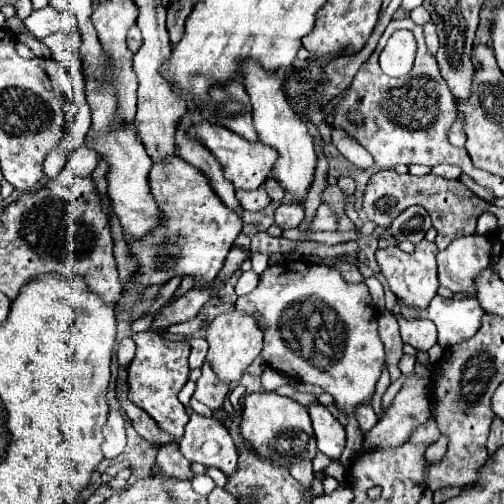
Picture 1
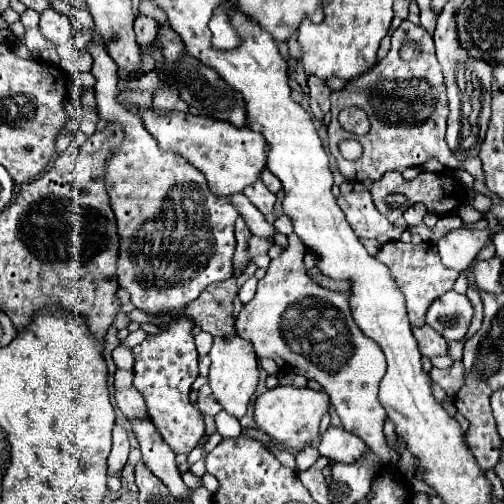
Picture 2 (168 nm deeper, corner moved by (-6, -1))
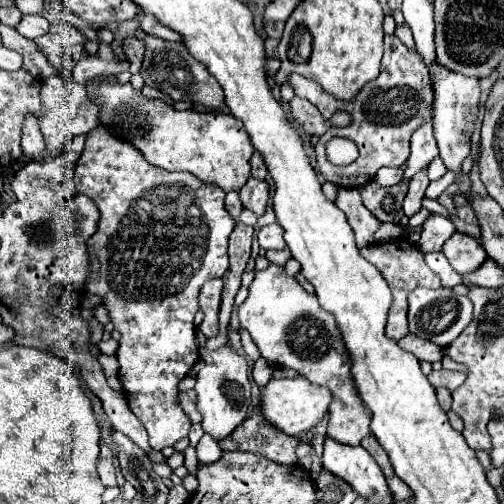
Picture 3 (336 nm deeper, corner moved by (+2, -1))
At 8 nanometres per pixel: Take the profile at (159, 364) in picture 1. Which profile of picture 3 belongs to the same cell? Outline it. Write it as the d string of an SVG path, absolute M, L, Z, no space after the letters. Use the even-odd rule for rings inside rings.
M96 127L92 129L88 135L86 135L86 145L84 145L84 151L76 163L76 169L74 169L74 185L76 185L76 191L80 191L82 195L88 195L98 211L100 211L100 219L98 219L98 227L96 227L96 233L90 237L87 241L88 249L94 249L94 253L89 250L89 259L91 263L96 257L96 271L92 273L92 276L87 278L86 291L102 297L102 305L108 309L108 315L110 315L110 321L114 323L114 329L120 331L120 347L116 351L116 357L118 357L118 363L120 363L120 371L118 371L118 379L122 383L122 389L124 389L124 395L126 395L126 401L128 401L128 407L130 411L140 419L140 423L146 427L148 435L150 435L150 447L156 449L156 451L162 451L164 447L168 445L174 445L178 439L182 437L188 437L188 429L190 429L190 419L184 419L184 413L180 411L180 405L176 401L176 395L178 395L178 383L190 373L190 369L194 367L194 363L200 359L198 355L198 345L196 345L196 325L194 325L194 315L198 311L198 293L200 293L200 287L208 281L208 279L214 279L214 277L222 277L228 269L228 251L226 251L226 245L228 245L228 237L232 233L232 227L236 225L236 221L232 219L232 215L226 211L224 207L224 191L216 185L210 185L210 183L204 183L200 181L196 175L192 173L170 173L166 169L160 169L160 167L154 167L150 165L148 161L144 161L142 153L136 151L130 143L126 141L120 141L118 137L110 135L104 127Z

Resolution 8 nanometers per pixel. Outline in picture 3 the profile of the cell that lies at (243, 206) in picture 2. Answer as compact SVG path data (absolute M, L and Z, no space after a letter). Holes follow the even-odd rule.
M272 223L268 225L268 229L260 229L258 231L258 243L262 249L284 249L286 243L284 243L284 231L278 223Z

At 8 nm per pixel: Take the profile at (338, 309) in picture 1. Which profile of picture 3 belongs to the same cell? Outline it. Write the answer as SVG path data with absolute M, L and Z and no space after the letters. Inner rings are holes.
M270 265L264 271L256 271L248 299L238 309L238 319L242 329L252 335L264 359L274 365L290 367L310 383L324 385L332 391L334 401L328 413L328 437L344 445L360 445L360 441L370 433L370 415L354 389L348 351L334 317L318 305L316 295L306 293L294 277L284 273L284 267Z

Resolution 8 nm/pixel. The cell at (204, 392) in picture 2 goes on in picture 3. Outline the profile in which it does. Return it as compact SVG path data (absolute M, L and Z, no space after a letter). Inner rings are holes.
M180 391L178 393L178 403L184 409L184 413L192 419L192 423L202 421L202 415L196 411L196 393L194 391Z

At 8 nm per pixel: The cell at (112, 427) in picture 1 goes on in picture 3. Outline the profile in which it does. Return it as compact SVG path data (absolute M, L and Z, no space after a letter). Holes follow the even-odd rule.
M102 445L100 447L100 457L98 457L98 475L104 483L104 487L114 487L116 485L116 475L114 475L114 455L112 451Z

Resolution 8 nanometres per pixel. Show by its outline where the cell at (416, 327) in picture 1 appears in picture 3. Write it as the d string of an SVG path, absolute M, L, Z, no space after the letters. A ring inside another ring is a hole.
M406 335L404 339L398 341L398 345L416 355L416 359L420 361L428 361L428 363L434 363L434 361L440 361L442 359L442 349L438 345L434 345L432 341L426 341L426 339L420 339L416 335Z

